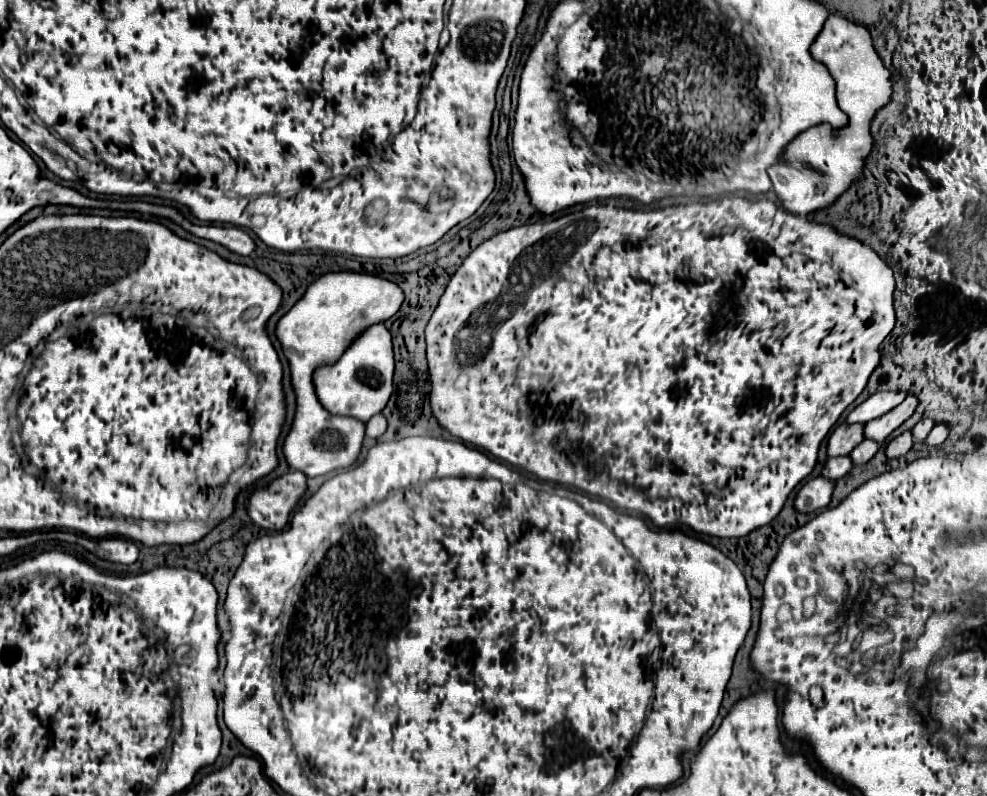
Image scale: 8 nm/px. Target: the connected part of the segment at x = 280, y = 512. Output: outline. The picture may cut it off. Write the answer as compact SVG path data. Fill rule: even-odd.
M287 472L267 488L253 492L247 508L251 520L265 530L281 532L289 524L289 516L305 496L305 490L307 476L303 472Z

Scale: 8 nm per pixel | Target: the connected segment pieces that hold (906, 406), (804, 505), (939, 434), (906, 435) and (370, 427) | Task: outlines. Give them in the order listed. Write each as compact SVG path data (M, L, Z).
M913 394L913 396L907 396L899 406L895 406L893 410L889 410L887 414L867 422L865 426L865 438L873 438L877 442L883 442L895 428L899 428L905 420L909 420L915 412L915 408L919 406L919 398Z
M823 476L809 480L795 498L795 508L799 512L815 512L829 504L831 494L835 488L835 480L827 480Z
M935 424L935 428L931 430L931 434L927 436L925 442L931 446L939 446L947 440L947 436L949 436L949 426L947 424Z
M903 432L901 436L897 436L895 440L889 442L887 446L887 456L889 458L899 458L899 456L905 456L913 446L913 434L911 432Z
M377 414L367 422L367 436L369 438L381 438L385 430L387 430L387 418L383 414Z

